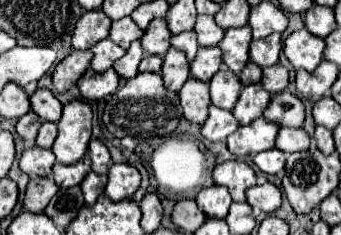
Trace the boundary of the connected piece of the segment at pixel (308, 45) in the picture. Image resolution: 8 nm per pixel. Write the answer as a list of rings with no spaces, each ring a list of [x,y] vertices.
[[[299,29],[285,39],[285,57],[295,69],[313,71],[323,59],[325,41],[321,37],[313,37],[307,29]]]

